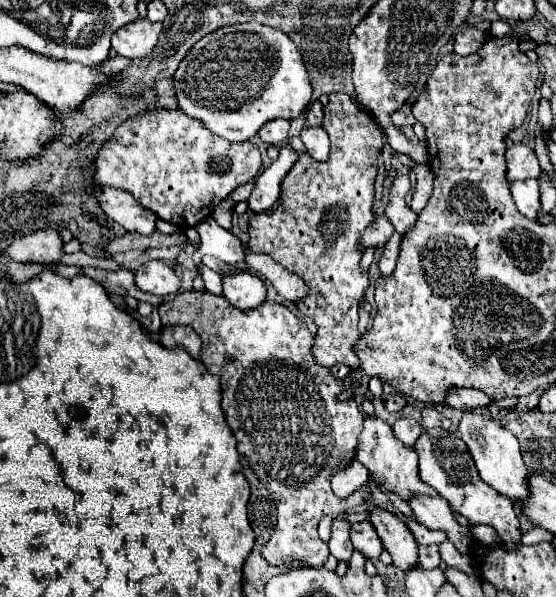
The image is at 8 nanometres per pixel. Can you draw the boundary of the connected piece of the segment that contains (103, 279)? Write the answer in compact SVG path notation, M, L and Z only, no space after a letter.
M87 267L83 271L85 271L85 275L97 279L113 295L131 295L137 301L147 301L147 303L151 303L155 307L163 303L163 297L157 297L157 295L149 295L149 293L139 291L139 287L135 285L135 279L133 279L133 271L125 271L125 269L119 269L119 271L103 271L103 269L91 269L91 267Z

